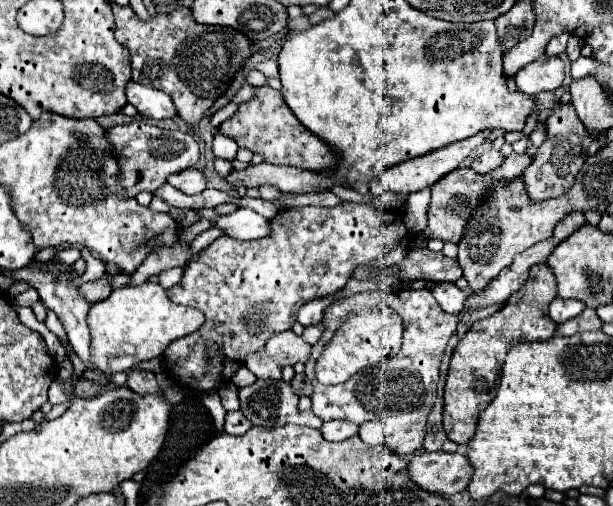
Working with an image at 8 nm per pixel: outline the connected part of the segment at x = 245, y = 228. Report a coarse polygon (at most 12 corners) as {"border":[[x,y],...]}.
{"border":[[251,208],[227,216],[205,210],[227,236],[259,240],[271,236],[271,222]]}

